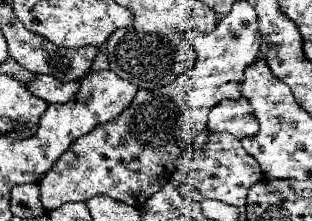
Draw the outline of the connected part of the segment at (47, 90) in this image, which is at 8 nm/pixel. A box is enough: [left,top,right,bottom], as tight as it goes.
[28,76,78,104]

